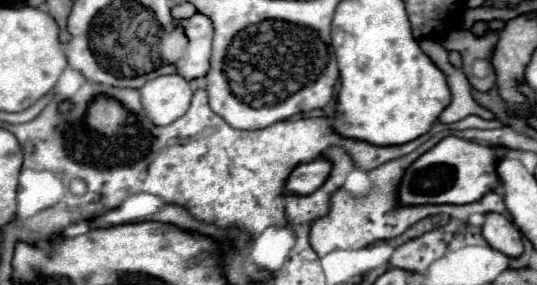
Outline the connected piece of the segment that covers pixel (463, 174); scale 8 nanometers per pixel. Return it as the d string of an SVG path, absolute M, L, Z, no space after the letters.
M448 136L440 140L434 148L430 148L426 154L422 154L404 174L398 190L398 200L404 206L412 204L470 204L480 200L484 194L498 188L502 182L498 182L498 172L494 170L494 162L498 162L500 154L496 146L486 146L470 140L462 140L456 136Z

